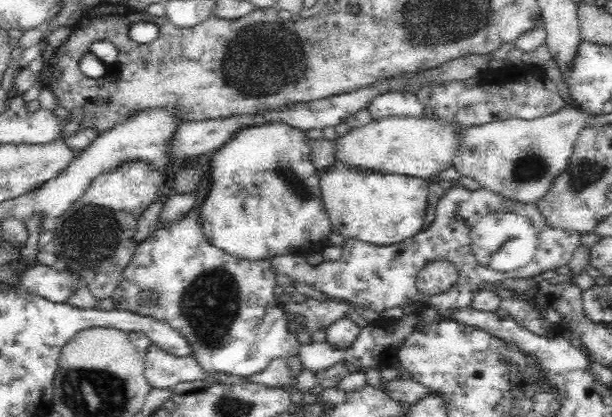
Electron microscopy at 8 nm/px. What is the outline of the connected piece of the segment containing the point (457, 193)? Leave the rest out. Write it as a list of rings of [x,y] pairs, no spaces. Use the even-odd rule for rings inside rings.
[[[451,187],[441,197],[435,212],[435,220],[427,230],[413,235],[404,242],[390,246],[372,246],[354,239],[346,239],[342,247],[342,256],[336,262],[322,262],[317,266],[309,266],[305,258],[297,254],[287,254],[272,260],[275,274],[287,275],[292,282],[305,282],[315,290],[326,294],[330,298],[342,299],[363,308],[373,309],[379,313],[399,306],[401,308],[422,303],[433,306],[441,319],[449,309],[469,307],[471,299],[481,288],[481,284],[495,284],[511,277],[534,277],[549,270],[568,265],[573,252],[582,243],[582,236],[577,230],[564,230],[550,226],[536,205],[525,205],[505,201],[501,196],[491,193],[485,188],[471,191],[463,187]],[[495,212],[513,212],[525,216],[539,236],[545,236],[545,242],[539,242],[535,256],[527,266],[516,271],[499,272],[492,268],[480,266],[472,254],[470,233],[477,220]],[[447,261],[457,269],[458,277],[449,290],[440,295],[423,295],[417,289],[417,274],[428,263]]]

